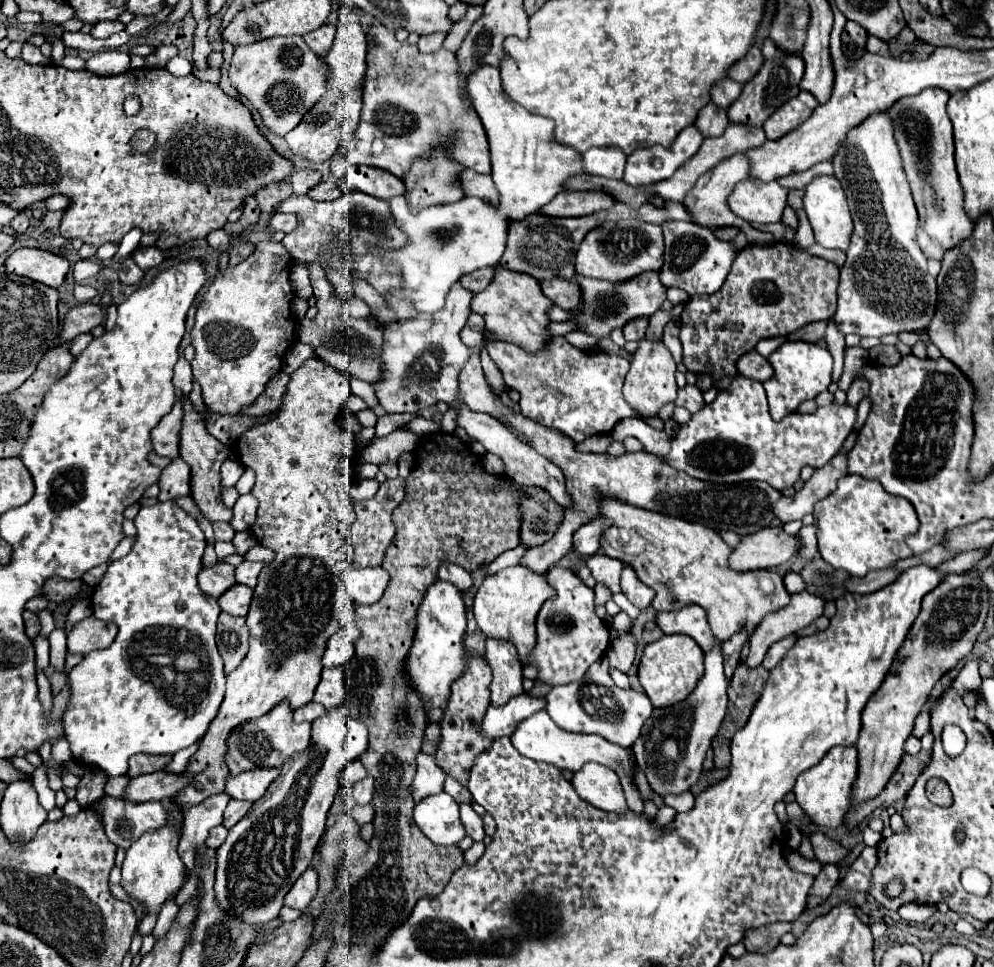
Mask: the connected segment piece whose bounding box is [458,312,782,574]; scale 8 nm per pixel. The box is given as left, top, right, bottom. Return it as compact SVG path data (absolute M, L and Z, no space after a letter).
M472 312L468 316L466 326L460 332L462 342L466 346L470 346L472 356L470 356L470 362L464 364L460 378L458 378L458 384L460 384L458 386L458 400L462 400L464 406L474 410L474 412L486 412L486 414L492 414L496 418L504 416L516 428L516 432L524 434L532 442L534 450L538 450L542 456L546 456L550 462L554 462L556 466L562 468L562 472L566 476L566 488L568 488L570 496L574 498L574 508L566 510L564 522L560 524L556 536L550 542L542 544L540 548L538 546L528 548L524 552L524 556L520 558L520 566L526 566L528 570L532 570L536 574L544 574L552 564L556 564L572 548L572 534L584 522L598 516L602 496L620 500L620 502L636 506L636 508L660 512L660 514L682 518L688 522L698 522L702 526L710 526L716 530L732 530L740 536L748 536L748 534L754 534L754 532L770 526L770 522L774 518L772 506L782 494L766 482L714 484L714 482L696 480L696 478L690 478L688 474L682 474L680 470L670 468L664 460L660 460L658 456L648 454L648 452L622 454L618 458L610 458L606 454L590 454L590 452L582 454L582 452L576 452L574 442L570 442L564 434L558 434L556 430L540 426L540 424L524 418L522 414L514 414L512 410L508 410L490 392L490 388L484 380L482 366L480 366L480 348L484 344L482 332L484 332L484 322L478 314Z

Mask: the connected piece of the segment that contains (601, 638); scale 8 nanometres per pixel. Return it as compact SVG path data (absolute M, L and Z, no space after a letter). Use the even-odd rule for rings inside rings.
M554 566L546 572L546 580L556 590L556 596L544 602L538 612L538 642L532 650L530 664L538 666L538 680L548 682L550 686L560 686L580 680L586 670L602 658L610 646L610 634L606 624L594 612L594 590L588 588L572 570Z

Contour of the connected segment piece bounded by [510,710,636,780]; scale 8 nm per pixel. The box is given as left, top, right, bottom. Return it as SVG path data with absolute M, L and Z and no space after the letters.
M542 710L538 714L532 714L524 722L520 722L516 732L510 736L510 740L526 758L532 758L536 762L552 764L560 770L578 772L586 762L596 762L596 764L602 764L602 766L606 766L614 772L622 770L630 780L634 780L636 758L634 758L632 748L624 748L624 746L618 746L614 742L608 742L606 738L602 738L598 734L572 734L572 732L566 732L550 720L546 710Z

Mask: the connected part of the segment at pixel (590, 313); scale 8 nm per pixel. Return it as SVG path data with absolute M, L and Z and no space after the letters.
M646 272L646 274L640 274L622 284L586 280L586 278L578 278L578 276L576 276L576 280L584 292L584 312L572 312L572 320L580 324L580 332L586 332L596 338L608 338L610 330L622 328L632 318L652 316L660 308L660 304L666 300L666 288L660 284L658 272Z

